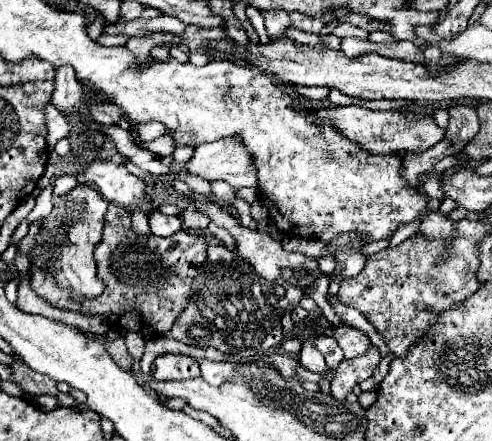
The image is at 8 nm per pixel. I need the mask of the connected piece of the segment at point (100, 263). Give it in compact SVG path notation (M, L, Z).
M110 203L104 219L102 241L94 249L98 277L104 281L104 293L92 299L72 299L72 291L64 291L50 273L34 263L30 267L30 289L56 309L98 315L108 323L114 317L120 329L134 331L142 339L156 339L170 331L176 317L188 305L192 281L196 279L200 265L204 265L208 247L210 241L204 235L184 229L170 237L142 237L134 233L130 213L124 207Z

